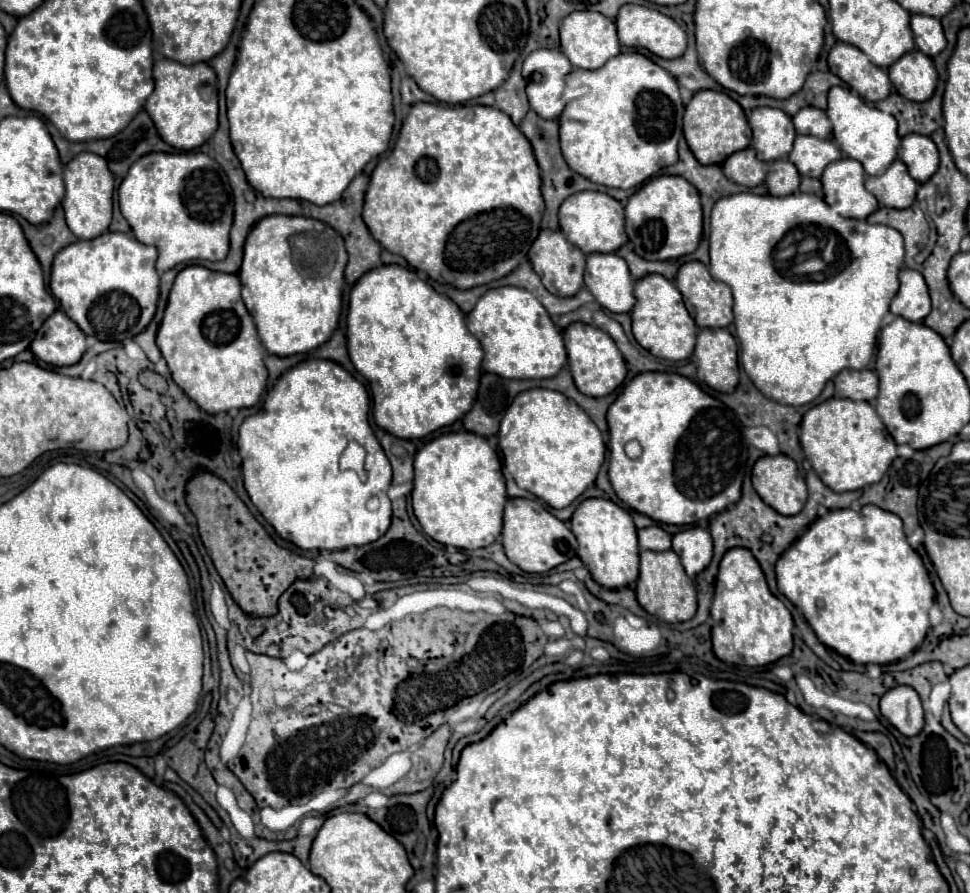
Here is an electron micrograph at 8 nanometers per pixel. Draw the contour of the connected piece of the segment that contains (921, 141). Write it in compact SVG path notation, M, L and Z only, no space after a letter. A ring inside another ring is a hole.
M917 133L903 137L899 159L905 161L909 175L919 183L925 183L937 171L939 165L939 153L931 137L921 137Z

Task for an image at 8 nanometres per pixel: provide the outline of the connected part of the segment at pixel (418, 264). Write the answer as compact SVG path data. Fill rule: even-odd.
M415 103L411 105L407 119L403 121L403 127L399 131L399 137L397 137L391 155L381 159L371 175L371 181L365 193L363 221L369 227L369 233L373 235L377 243L381 243L387 251L397 253L403 259L407 259L407 263L415 267L417 271L425 271L435 281L443 279L445 283L457 289L471 289L471 287L485 285L489 281L509 275L527 257L527 251L541 229L543 211L545 211L545 203L541 197L541 177L539 177L539 165L533 155L533 147L529 145L529 139L517 129L517 125L513 125L509 115L501 113L495 107L487 107L487 105L468 103L449 107L449 105L433 105L433 103Z

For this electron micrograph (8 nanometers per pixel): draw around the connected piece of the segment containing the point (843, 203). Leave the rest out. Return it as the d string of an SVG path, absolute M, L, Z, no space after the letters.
M839 159L821 177L823 197L841 217L865 219L877 209L877 199L863 187L865 171L855 159Z

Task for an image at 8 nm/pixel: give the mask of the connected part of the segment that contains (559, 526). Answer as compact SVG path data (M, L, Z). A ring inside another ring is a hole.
M523 497L509 499L505 505L501 543L505 547L507 557L527 573L545 573L575 557L577 551L577 539L571 529L563 521L553 517L541 501Z

